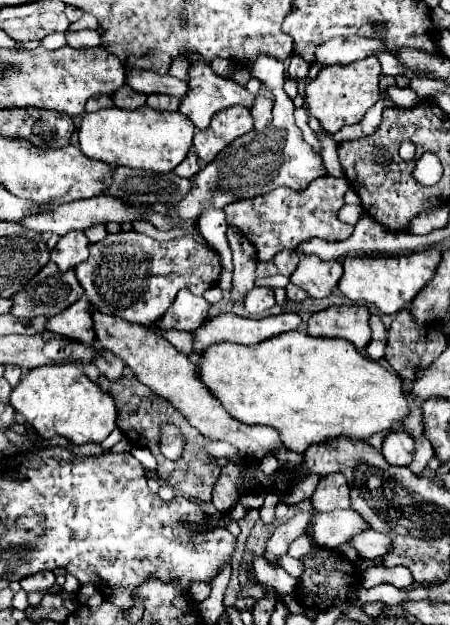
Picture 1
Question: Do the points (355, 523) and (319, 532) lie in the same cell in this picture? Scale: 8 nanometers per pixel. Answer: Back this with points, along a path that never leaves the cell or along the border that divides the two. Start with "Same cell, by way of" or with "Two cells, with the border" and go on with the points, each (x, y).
Same cell, by way of (336, 524)

